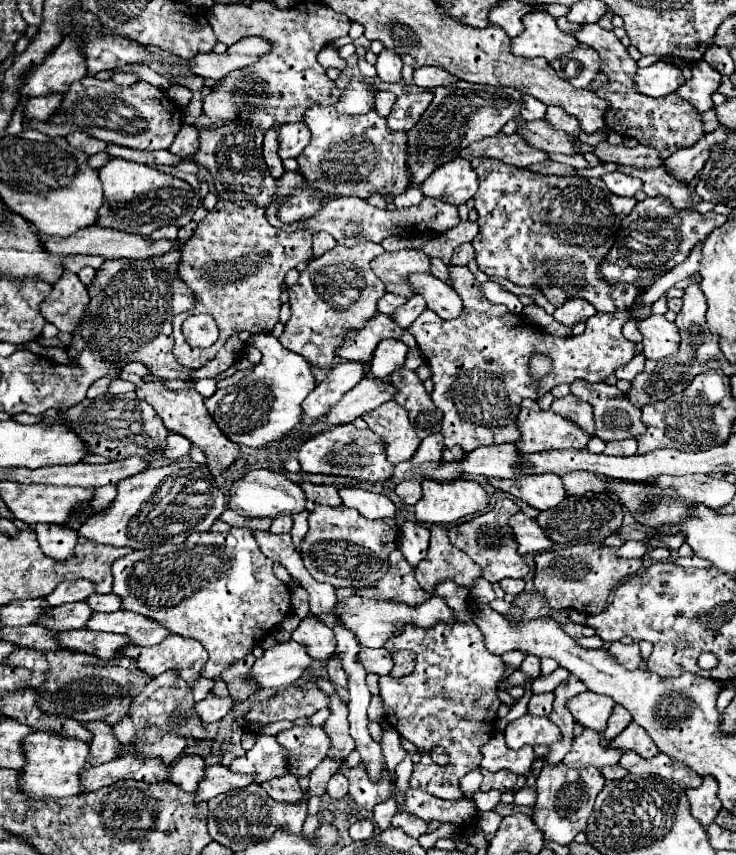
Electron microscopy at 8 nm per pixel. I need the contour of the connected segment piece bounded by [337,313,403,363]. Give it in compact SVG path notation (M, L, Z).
M373 315L373 319L369 319L369 323L361 331L353 331L353 335L347 335L345 343L337 347L337 357L369 363L369 359L373 357L373 349L379 341L389 337L397 339L401 333L403 329L399 329L389 315Z

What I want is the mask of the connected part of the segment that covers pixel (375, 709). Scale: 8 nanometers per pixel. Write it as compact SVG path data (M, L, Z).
M371 697L371 705L369 705L369 721L379 721L383 717L383 703L381 697Z

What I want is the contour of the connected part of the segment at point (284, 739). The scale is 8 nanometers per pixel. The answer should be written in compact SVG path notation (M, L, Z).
M309 725L281 731L277 735L277 743L281 743L281 747L287 751L289 755L287 771L295 777L309 775L331 747L329 737L321 727Z

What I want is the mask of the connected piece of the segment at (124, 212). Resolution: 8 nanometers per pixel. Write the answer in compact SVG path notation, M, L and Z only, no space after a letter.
M109 159L99 169L99 179L103 183L103 193L105 193L105 203L95 223L99 227L149 235L151 231L167 223L185 227L191 221L191 215L199 207L199 197L189 183L141 163L125 159Z

